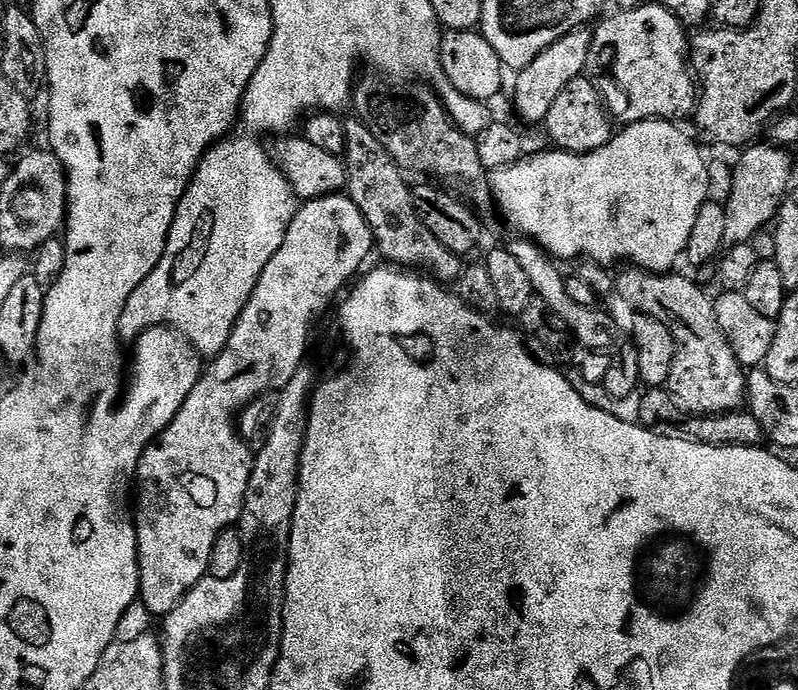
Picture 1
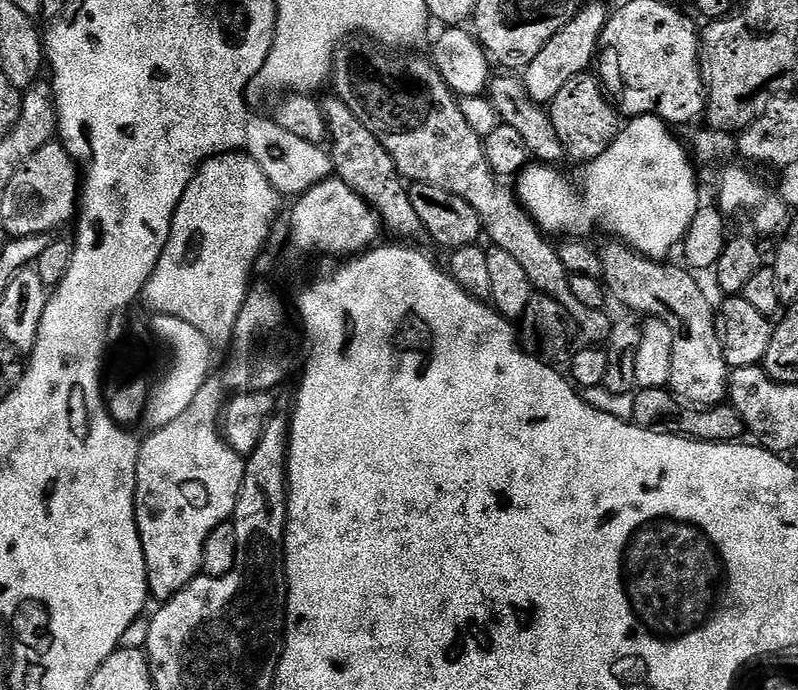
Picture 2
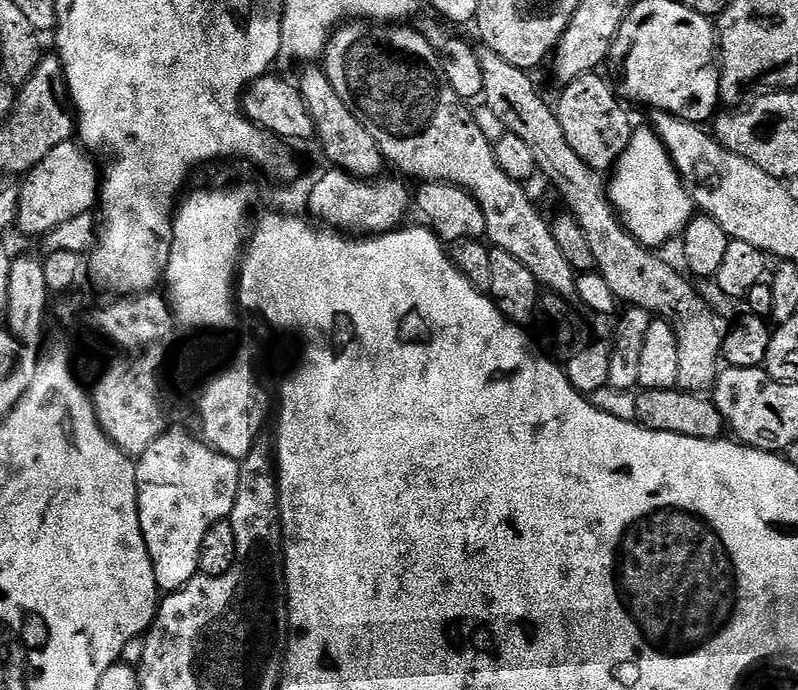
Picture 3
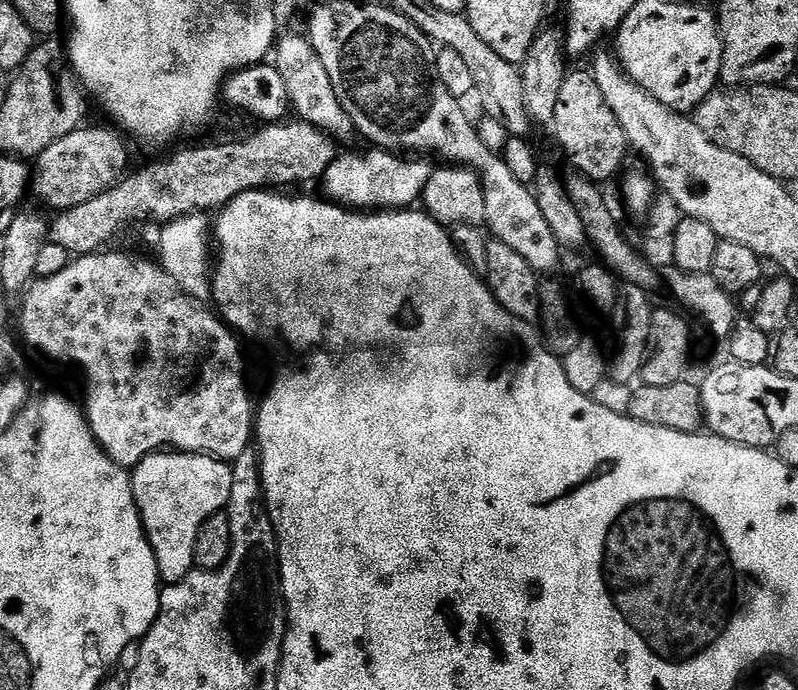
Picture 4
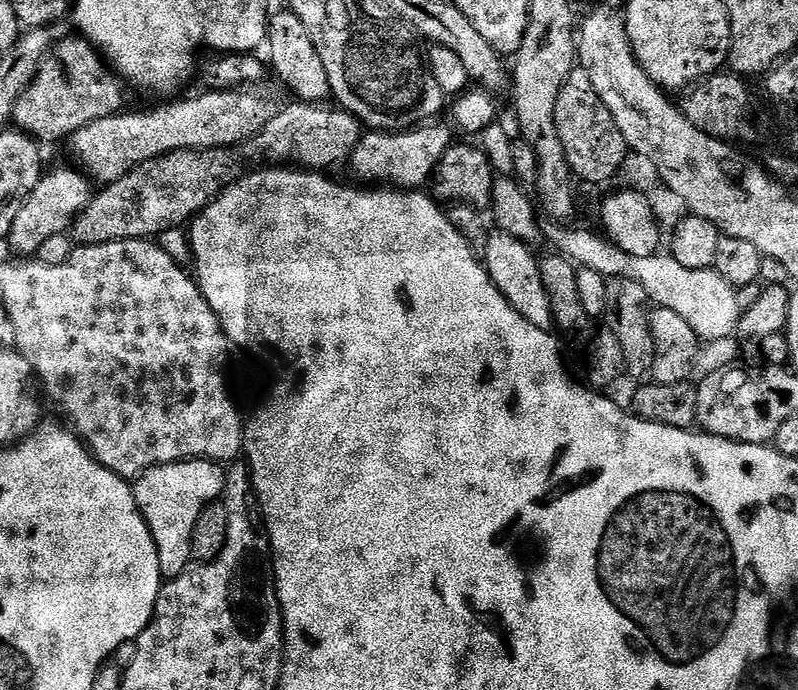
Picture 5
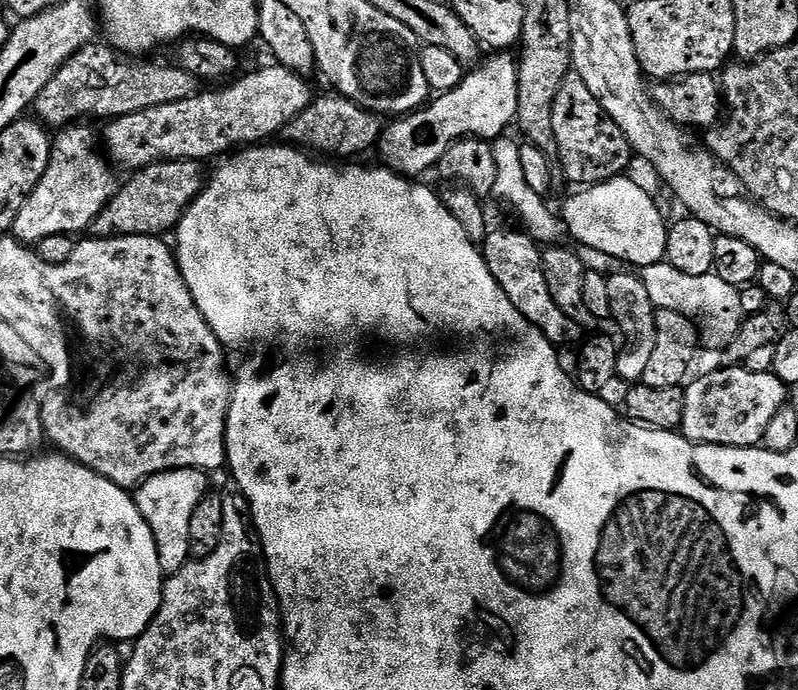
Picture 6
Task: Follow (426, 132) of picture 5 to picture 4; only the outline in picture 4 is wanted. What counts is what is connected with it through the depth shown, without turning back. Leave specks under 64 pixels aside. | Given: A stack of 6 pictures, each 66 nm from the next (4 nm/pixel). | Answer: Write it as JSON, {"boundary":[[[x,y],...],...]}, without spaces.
{"boundary":[[[375,146],[369,152],[348,152],[337,155],[326,170],[323,195],[333,204],[343,204],[353,210],[408,210],[423,197],[426,182],[433,170],[424,158],[409,158]]]}

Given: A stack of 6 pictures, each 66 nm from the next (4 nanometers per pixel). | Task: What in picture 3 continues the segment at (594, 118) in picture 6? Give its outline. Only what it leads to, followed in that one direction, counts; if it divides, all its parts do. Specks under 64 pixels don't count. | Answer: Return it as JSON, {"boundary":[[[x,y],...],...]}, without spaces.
{"boundary":[[[587,72],[585,76],[574,78],[574,82],[563,85],[559,89],[560,101],[554,104],[558,122],[562,122],[562,134],[566,134],[566,142],[570,142],[574,154],[578,154],[586,166],[601,174],[615,168],[620,155],[632,141],[634,131],[634,123],[623,108],[625,105],[617,89],[609,84],[600,74]]]}

